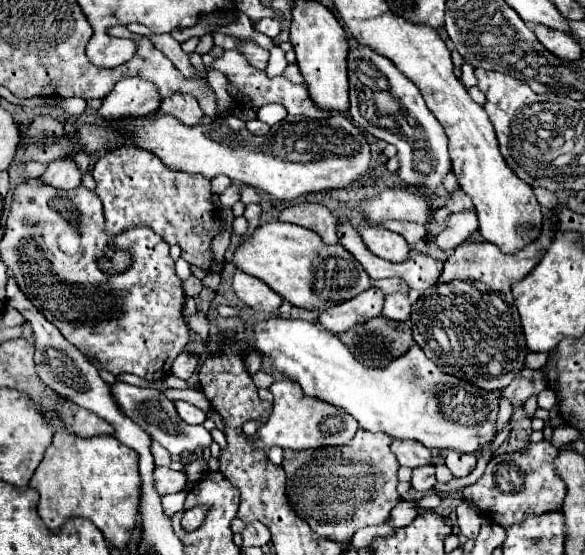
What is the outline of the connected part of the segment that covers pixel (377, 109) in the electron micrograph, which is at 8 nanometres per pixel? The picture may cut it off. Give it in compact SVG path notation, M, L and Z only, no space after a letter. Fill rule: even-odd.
M353 44L347 54L353 122L375 138L393 144L401 162L397 176L405 184L423 184L427 190L441 190L443 178L451 172L447 134L427 108L419 88L399 72L399 68L385 56L373 52L369 46Z

